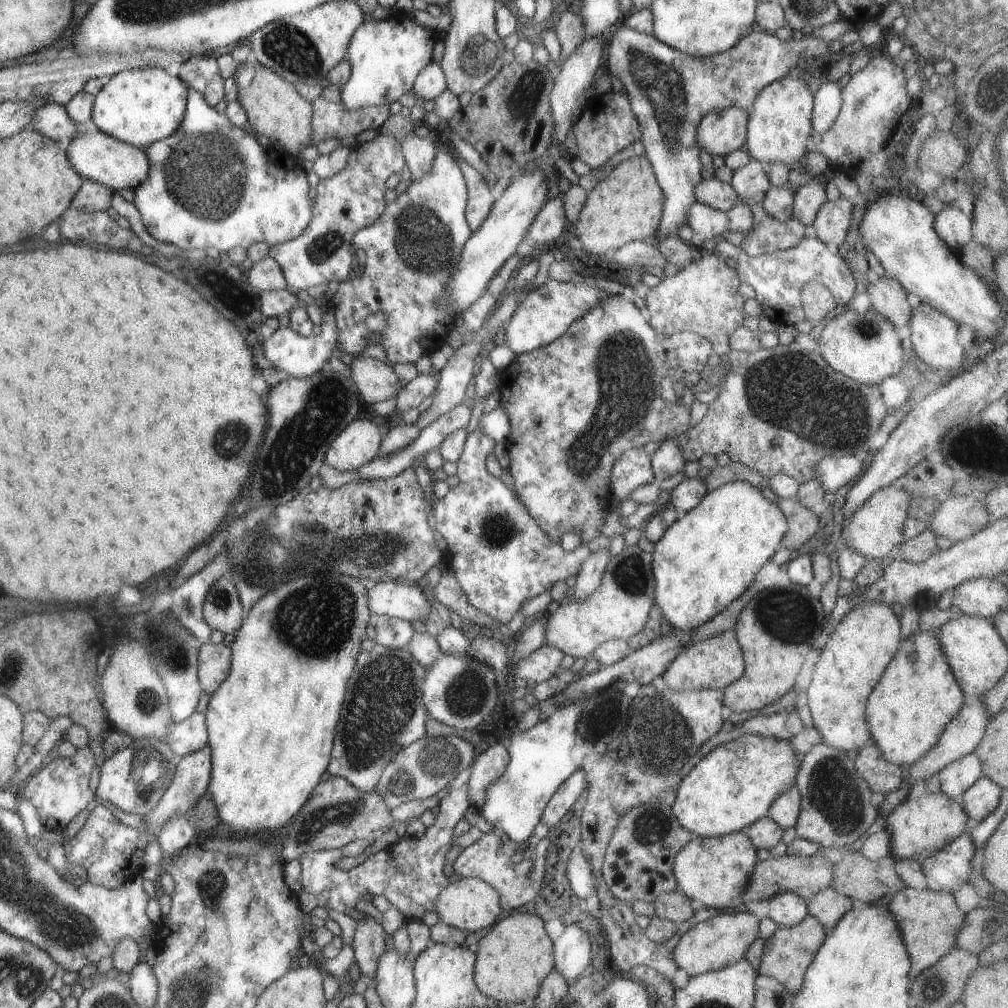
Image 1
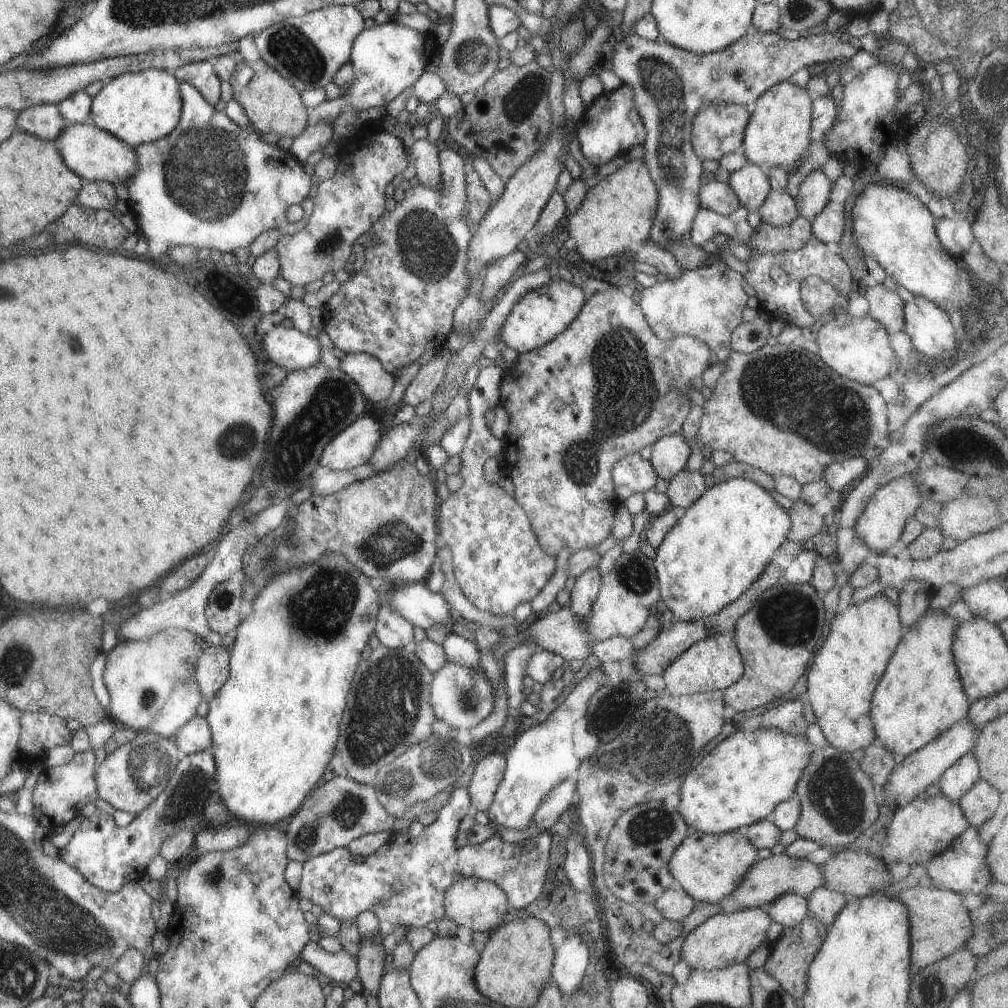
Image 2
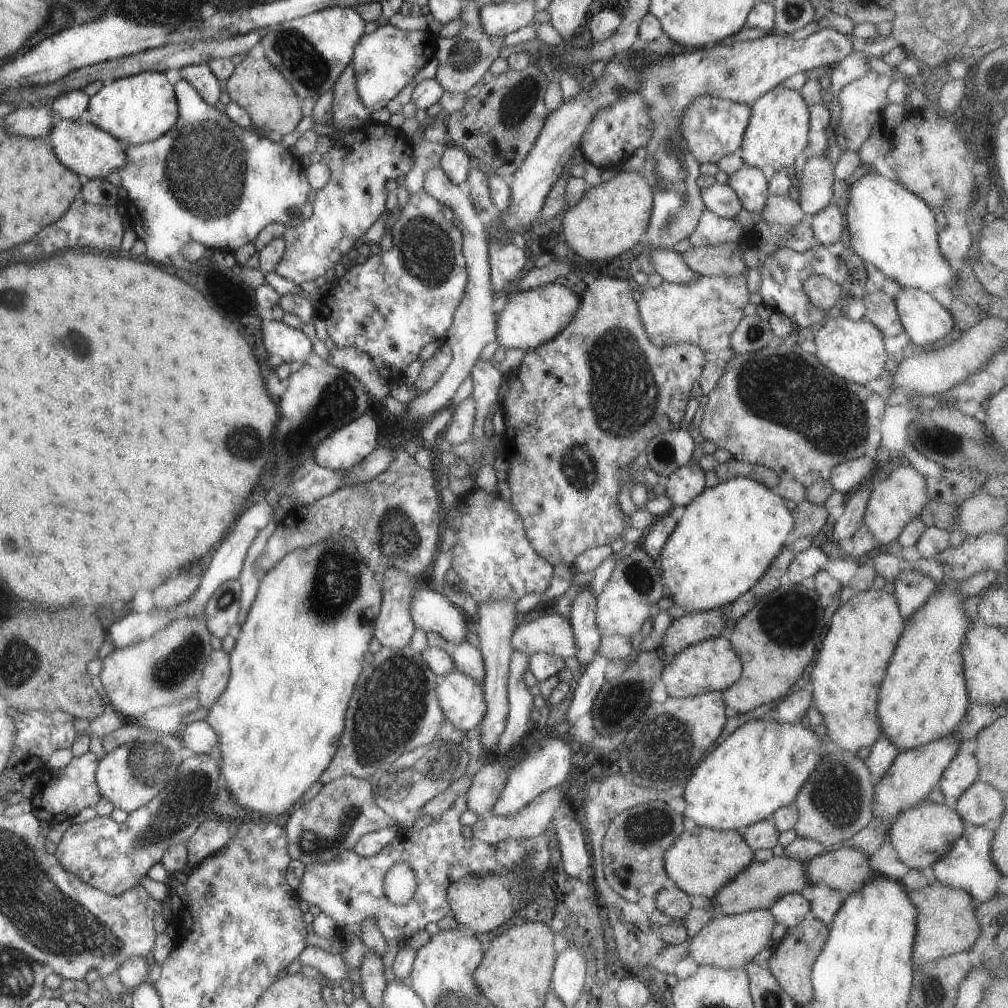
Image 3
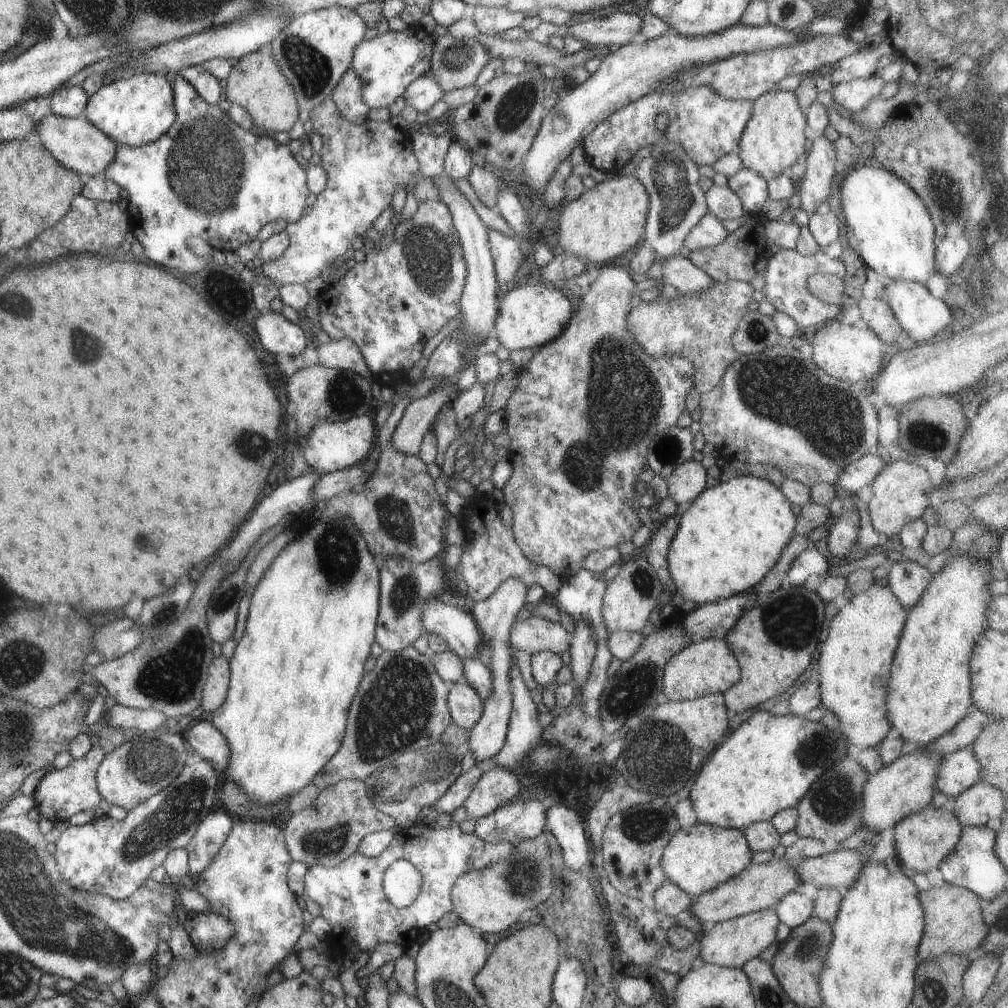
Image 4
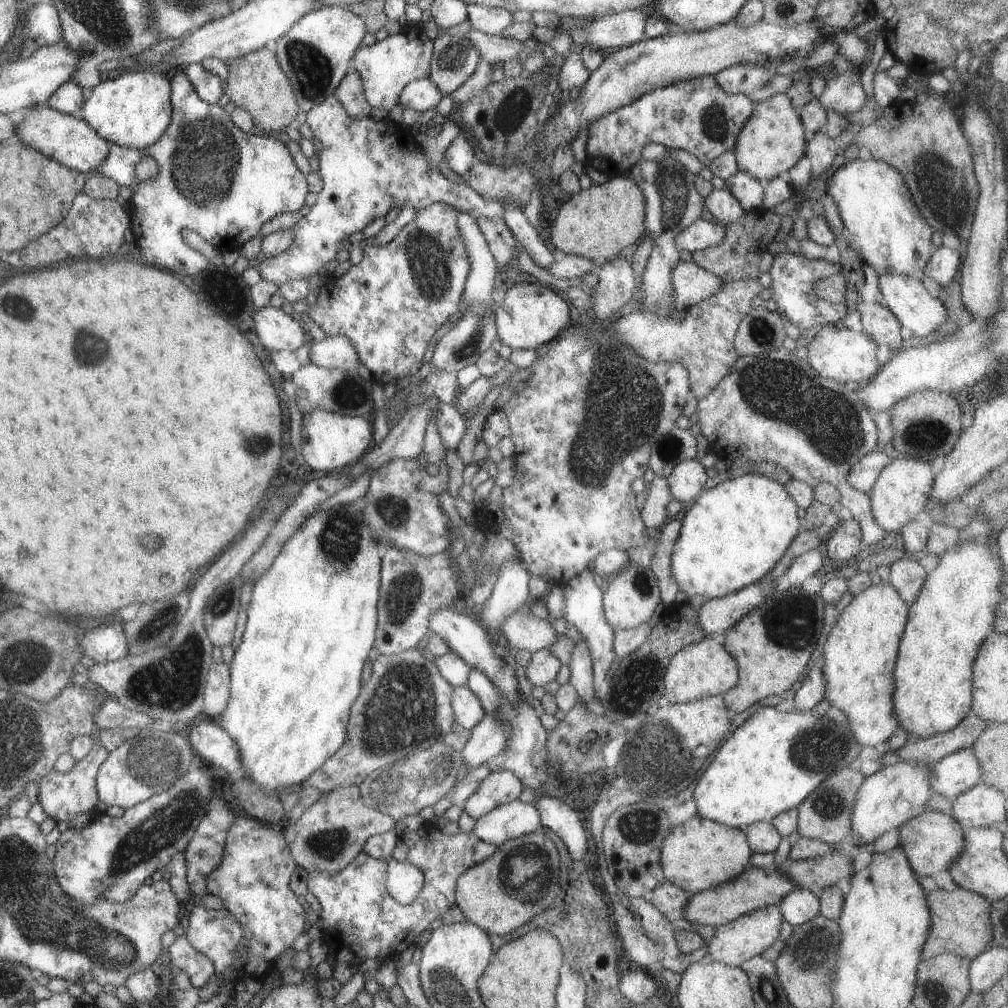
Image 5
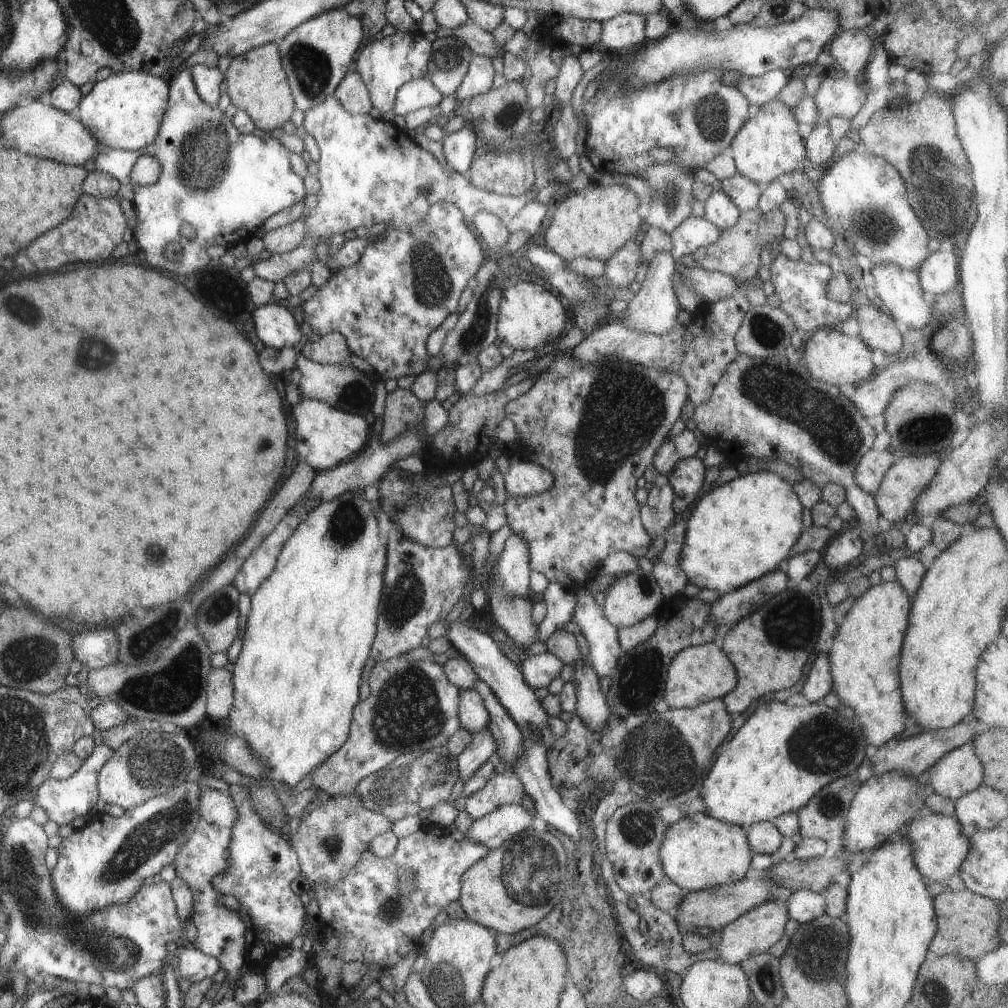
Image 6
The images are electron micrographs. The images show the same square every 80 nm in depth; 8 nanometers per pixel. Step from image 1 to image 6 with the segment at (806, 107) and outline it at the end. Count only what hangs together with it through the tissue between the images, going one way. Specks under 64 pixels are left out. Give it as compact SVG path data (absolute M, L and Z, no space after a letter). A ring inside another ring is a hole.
M775 97L751 111L748 119L733 136L728 147L736 172L756 183L769 184L773 179L777 179L779 174L793 172L797 163L805 158L804 140L798 132L793 111Z

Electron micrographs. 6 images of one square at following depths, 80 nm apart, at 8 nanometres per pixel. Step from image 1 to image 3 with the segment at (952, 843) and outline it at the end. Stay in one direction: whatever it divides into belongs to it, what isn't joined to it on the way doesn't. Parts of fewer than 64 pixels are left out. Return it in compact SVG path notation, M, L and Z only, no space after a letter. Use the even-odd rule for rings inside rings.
M964 823L959 838L930 866L936 883L952 889L963 889L976 905L993 898L997 894L997 882L1001 880L1001 874L990 859L992 833L983 826Z

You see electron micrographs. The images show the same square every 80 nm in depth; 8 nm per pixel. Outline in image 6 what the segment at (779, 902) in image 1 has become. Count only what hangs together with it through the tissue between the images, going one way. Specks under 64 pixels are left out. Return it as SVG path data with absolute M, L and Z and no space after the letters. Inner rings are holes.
M797 889L784 902L791 920L808 923L824 913L824 898L809 889Z

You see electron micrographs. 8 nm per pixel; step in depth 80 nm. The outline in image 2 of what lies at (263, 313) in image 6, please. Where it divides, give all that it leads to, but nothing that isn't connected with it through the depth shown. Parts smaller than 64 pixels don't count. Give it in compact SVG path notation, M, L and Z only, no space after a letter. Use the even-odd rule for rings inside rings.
M279 324L273 325L263 335L262 344L270 364L299 371L316 364L319 351L326 342L324 339L323 344L319 344L316 337Z

